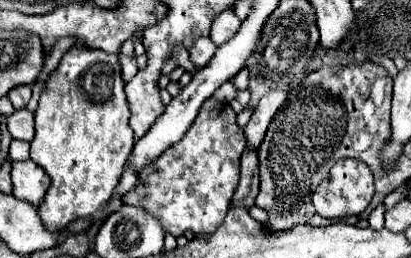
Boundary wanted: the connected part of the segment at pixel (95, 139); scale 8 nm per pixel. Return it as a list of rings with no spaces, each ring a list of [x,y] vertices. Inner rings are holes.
[[[72,47],[50,75],[34,113],[35,136],[30,159],[52,179],[44,203],[38,207],[48,231],[64,231],[78,219],[104,221],[118,205],[116,185],[134,147],[134,131],[128,125],[130,111],[116,55]]]

